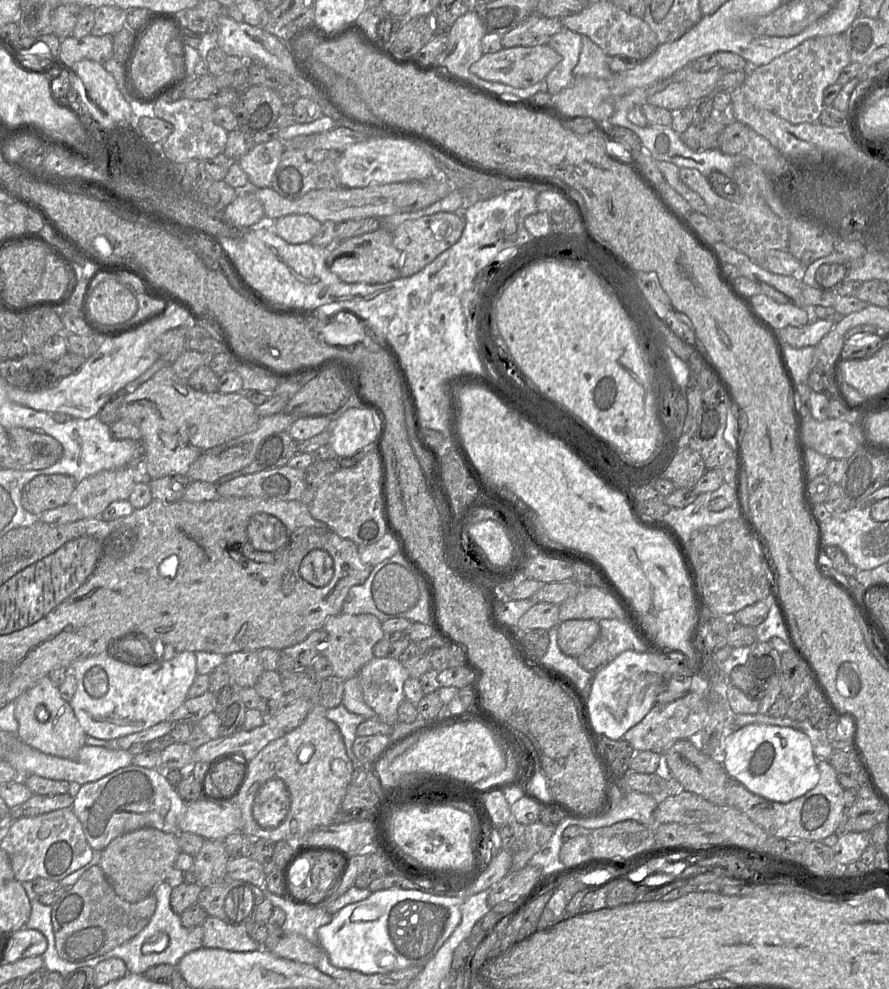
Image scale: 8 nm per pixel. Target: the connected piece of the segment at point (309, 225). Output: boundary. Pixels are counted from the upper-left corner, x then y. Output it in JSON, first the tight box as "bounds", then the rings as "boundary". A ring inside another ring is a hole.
{"bounds":[274,214,322,244],"boundary":[[[291,214],[274,221],[274,232],[290,244],[310,242],[322,223],[310,215]]]}

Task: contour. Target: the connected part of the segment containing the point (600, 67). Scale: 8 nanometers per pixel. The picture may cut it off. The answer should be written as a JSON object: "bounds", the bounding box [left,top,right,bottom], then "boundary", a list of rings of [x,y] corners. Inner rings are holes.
{"bounds":[573,35,612,79],"boundary":[[[581,35],[582,50],[573,75],[577,77],[589,77],[607,79],[612,76],[608,66],[609,56],[597,46],[589,37]]]}

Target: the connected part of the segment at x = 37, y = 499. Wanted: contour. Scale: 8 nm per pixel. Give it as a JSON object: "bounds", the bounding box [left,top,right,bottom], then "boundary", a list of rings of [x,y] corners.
{"bounds":[21,475,77,517],"boundary":[[[39,475],[22,489],[21,504],[30,517],[68,503],[77,481],[68,475]]]}

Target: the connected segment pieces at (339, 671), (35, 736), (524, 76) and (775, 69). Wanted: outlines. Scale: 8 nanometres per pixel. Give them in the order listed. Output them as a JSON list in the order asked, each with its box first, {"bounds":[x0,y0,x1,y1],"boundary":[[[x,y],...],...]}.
[{"bounds":[320,613,385,680],"boundary":[[[339,613],[329,617],[323,629],[327,633],[327,638],[320,654],[330,661],[333,675],[342,680],[356,676],[361,668],[374,658],[374,645],[385,637],[382,622],[372,614]]]},{"bounds":[14,676,85,759],"boundary":[[[49,676],[40,679],[14,702],[18,722],[16,736],[28,746],[44,754],[71,759],[76,757],[85,745],[85,731],[70,704],[61,697],[59,688],[53,684]]]},{"bounds":[470,44,561,89],"boundary":[[[548,44],[534,47],[503,48],[496,53],[483,54],[470,67],[479,79],[522,89],[544,81],[548,73],[561,61],[561,56]]]},{"bounds":[741,34,850,124],"boundary":[[[844,34],[809,38],[766,65],[750,67],[741,88],[747,101],[756,108],[770,111],[792,124],[814,123],[819,121],[824,108],[824,90],[837,82],[842,70],[850,63]]]}]

